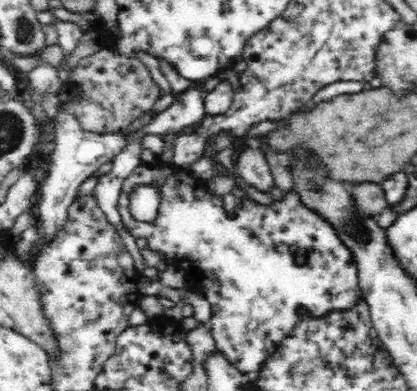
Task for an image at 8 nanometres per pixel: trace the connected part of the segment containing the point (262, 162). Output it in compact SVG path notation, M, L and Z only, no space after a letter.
M245 146L237 156L236 165L239 164L238 174L245 182L259 190L259 192L271 192L275 188L275 180L271 176L269 164L259 150L245 150Z

